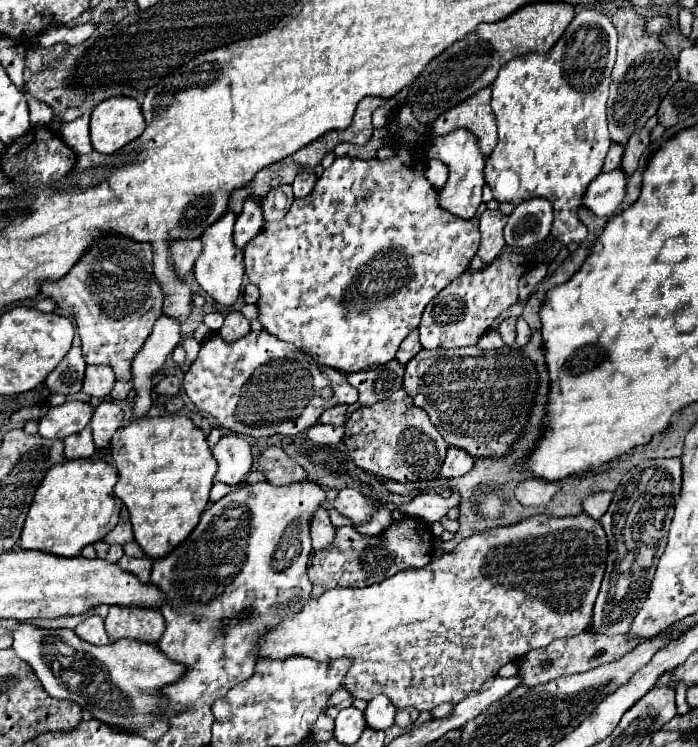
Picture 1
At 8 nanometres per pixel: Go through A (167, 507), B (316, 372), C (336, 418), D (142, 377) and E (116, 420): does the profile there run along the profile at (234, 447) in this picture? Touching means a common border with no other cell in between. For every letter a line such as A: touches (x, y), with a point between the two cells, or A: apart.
A: touches (216, 463)
B: touches (238, 434)
C: apart
D: apart
E: apart

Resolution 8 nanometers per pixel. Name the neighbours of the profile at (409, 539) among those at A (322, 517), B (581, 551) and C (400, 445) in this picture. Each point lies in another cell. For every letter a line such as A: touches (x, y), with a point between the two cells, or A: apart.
A: touches (329, 543)
B: touches (372, 584)
C: apart

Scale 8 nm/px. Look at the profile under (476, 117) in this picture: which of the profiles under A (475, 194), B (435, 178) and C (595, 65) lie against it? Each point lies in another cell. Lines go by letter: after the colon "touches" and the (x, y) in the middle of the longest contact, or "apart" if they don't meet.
A: touches (465, 130)
B: apart
C: touches (495, 124)

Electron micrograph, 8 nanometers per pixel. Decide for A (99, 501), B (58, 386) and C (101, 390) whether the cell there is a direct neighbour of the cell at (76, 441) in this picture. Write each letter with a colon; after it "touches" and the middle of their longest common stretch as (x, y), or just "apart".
A: touches (80, 458)
B: apart
C: apart

